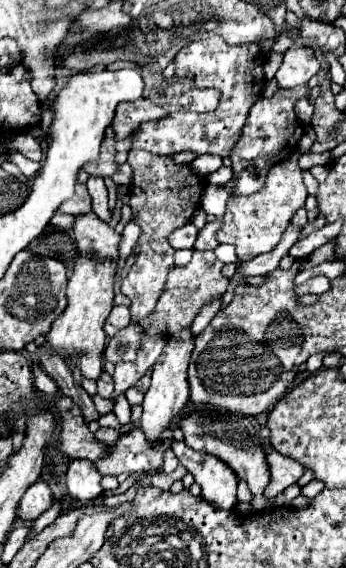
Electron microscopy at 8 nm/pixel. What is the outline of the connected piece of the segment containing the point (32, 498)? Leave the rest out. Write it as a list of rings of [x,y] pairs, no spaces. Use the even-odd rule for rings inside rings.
[[[36,481],[34,485],[28,487],[24,497],[20,499],[16,515],[22,521],[36,521],[50,507],[50,503],[52,503],[52,491],[50,491],[48,483]]]

